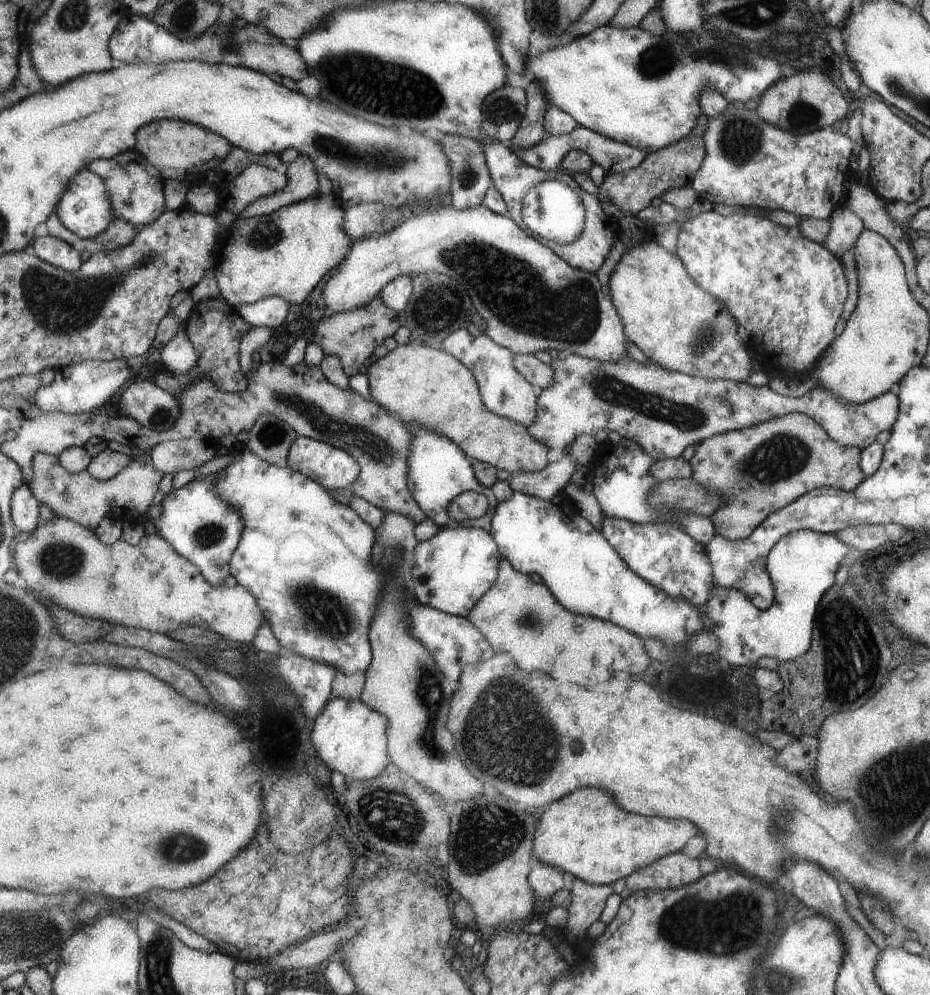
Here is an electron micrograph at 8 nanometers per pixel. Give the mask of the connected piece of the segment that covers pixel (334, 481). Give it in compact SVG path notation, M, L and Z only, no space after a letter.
M298 435L287 456L287 465L314 479L328 491L349 488L361 474L361 465L344 449Z

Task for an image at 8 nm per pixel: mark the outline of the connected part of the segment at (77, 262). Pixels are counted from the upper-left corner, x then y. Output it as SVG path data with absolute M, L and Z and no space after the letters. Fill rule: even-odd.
M51 234L38 237L33 243L33 248L40 258L67 271L77 271L83 267L81 250Z

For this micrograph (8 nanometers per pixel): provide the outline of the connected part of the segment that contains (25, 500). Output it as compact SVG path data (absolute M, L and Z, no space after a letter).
M28 482L24 483L13 496L13 519L19 530L33 531L42 520L41 500L34 494Z

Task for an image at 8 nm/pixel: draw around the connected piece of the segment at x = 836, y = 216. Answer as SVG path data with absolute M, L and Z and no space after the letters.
M848 206L838 208L829 219L831 229L822 244L840 259L846 251L853 250L857 238L866 229L865 222Z

